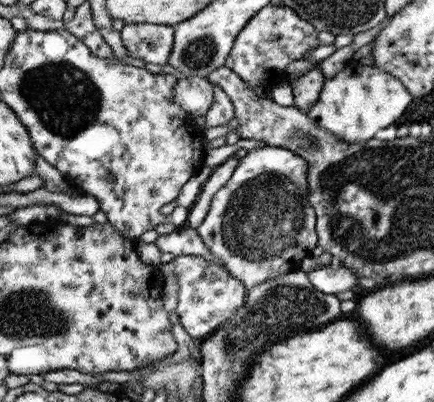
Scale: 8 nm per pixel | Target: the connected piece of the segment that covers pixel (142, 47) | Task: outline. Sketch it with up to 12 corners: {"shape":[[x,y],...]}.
{"shape":[[124,24],[128,56],[168,64],[173,26]]}

